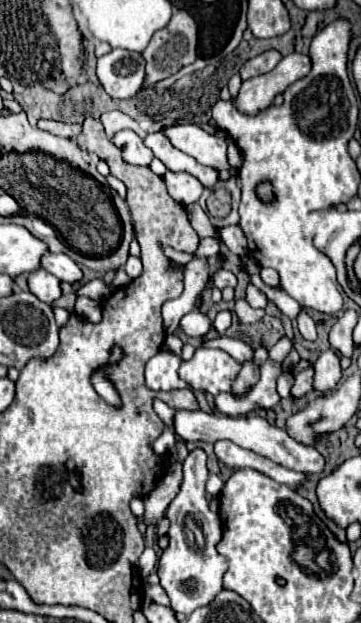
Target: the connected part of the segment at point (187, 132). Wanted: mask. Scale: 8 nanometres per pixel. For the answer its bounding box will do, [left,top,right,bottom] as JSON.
[162,123,236,179]

